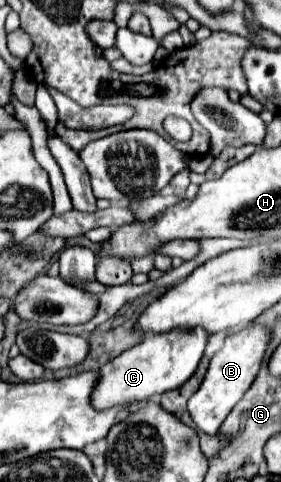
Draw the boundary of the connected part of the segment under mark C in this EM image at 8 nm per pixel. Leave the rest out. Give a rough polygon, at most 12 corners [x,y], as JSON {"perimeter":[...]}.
{"perimeter":[[204,329],[146,335],[100,367],[92,407],[134,405],[184,385]]}

